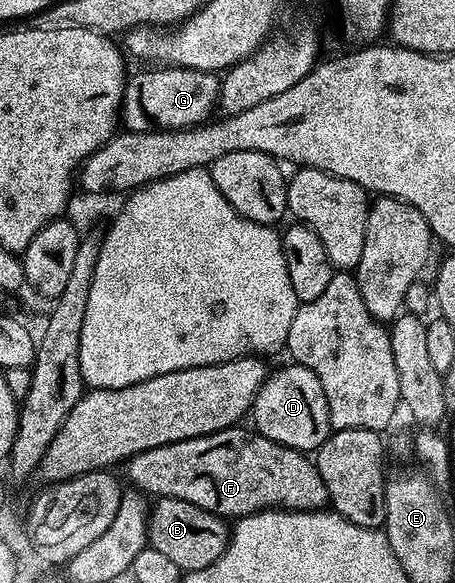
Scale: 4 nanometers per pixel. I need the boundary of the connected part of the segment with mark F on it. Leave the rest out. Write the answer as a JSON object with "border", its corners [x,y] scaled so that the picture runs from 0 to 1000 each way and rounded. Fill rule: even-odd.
{"border":[[[530,729],[503,731],[484,741],[308,775],[275,794],[284,832],[323,851],[413,858],[413,864],[431,864],[431,871],[448,871],[490,892],[536,889],[565,875],[705,875],[723,863],[721,837],[712,837],[712,823],[703,823],[697,798],[684,787],[679,792],[666,774],[607,762],[565,741],[538,744],[532,736]]]}

